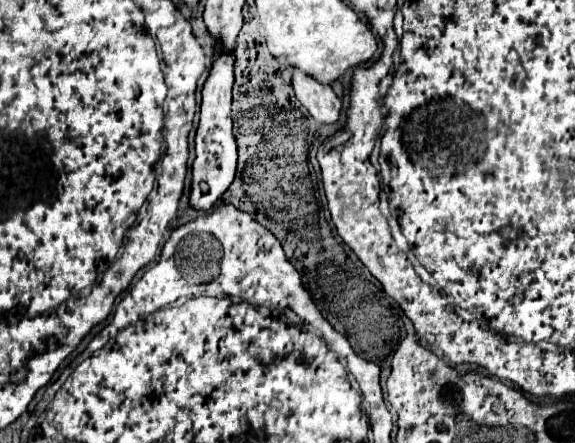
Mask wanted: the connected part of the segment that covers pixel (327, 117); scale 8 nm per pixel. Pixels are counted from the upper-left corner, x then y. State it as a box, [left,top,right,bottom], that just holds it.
[292,68,342,124]

